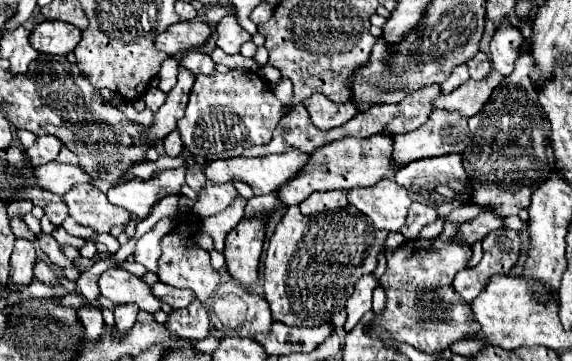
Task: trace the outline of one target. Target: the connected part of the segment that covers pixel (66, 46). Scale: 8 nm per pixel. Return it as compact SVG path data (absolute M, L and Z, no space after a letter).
M41 22L29 36L31 46L45 54L69 54L81 40L81 30L67 22Z

